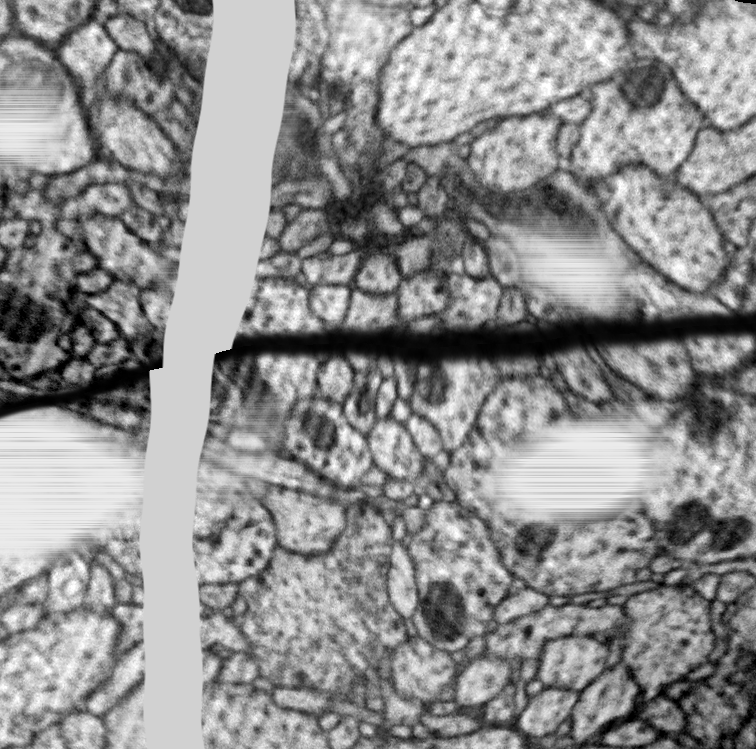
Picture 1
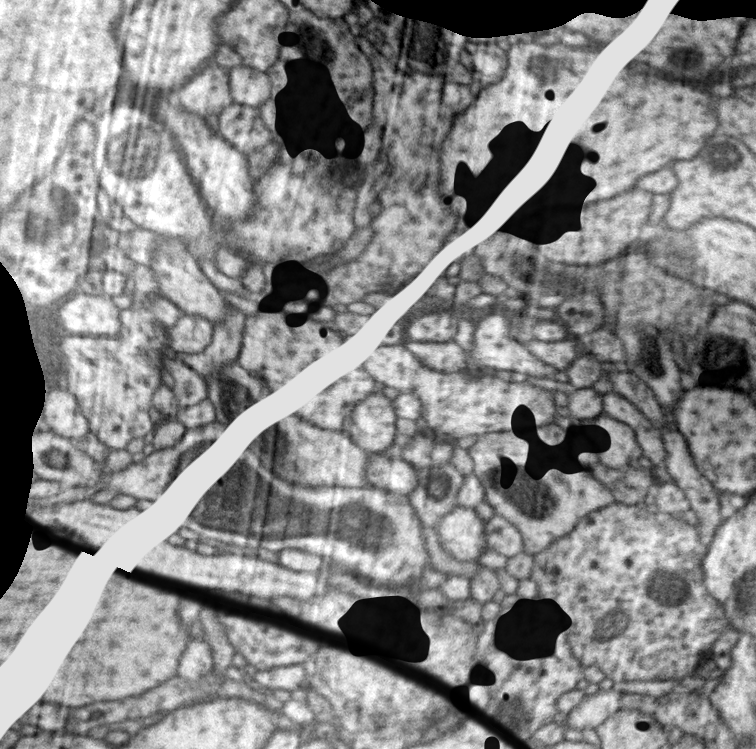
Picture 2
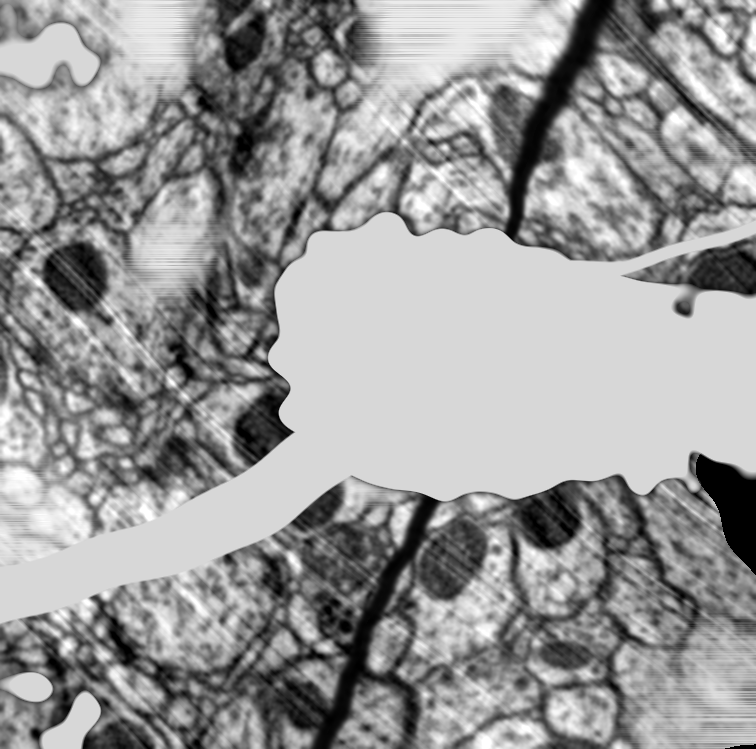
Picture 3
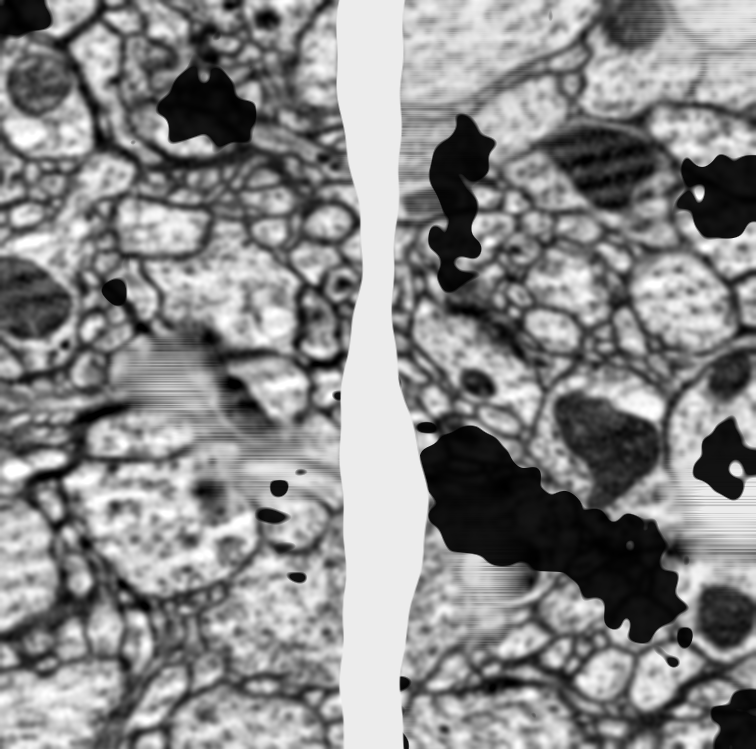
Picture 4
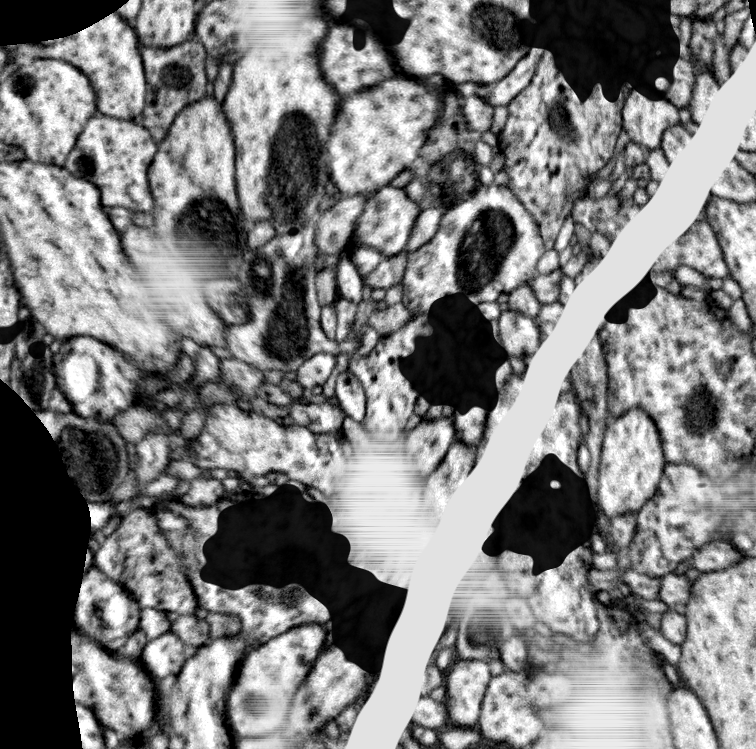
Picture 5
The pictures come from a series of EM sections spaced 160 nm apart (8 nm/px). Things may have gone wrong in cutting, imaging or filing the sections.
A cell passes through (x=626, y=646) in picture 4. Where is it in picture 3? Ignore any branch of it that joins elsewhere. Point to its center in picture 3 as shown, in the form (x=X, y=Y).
(x=65, y=520)

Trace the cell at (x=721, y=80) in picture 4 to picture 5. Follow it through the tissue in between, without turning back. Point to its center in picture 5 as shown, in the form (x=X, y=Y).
(x=108, y=49)

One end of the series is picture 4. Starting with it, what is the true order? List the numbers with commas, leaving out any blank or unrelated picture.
4, 1, 2, 5, 3

